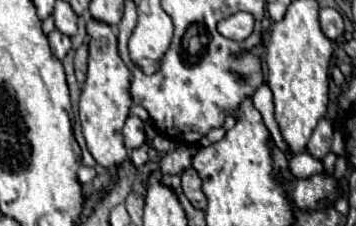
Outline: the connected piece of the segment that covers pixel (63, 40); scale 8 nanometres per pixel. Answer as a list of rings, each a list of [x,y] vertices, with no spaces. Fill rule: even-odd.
[[[52,31],[48,37],[50,37],[52,55],[54,55],[58,61],[62,61],[62,59],[66,57],[66,53],[72,49],[70,39],[68,39],[68,37],[64,37],[64,35],[62,35],[62,33],[58,33],[58,31]]]

